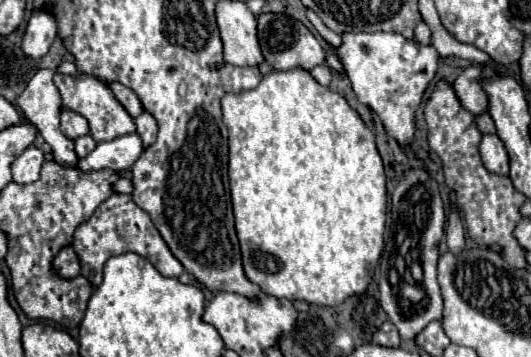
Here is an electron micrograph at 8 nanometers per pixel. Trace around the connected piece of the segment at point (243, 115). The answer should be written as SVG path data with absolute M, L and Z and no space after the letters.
M304 68L274 70L262 76L256 88L244 90L238 94L226 94L222 98L222 114L224 114L222 120L228 128L228 146L230 146L228 178L232 184L232 206L234 206L234 216L236 216L236 232L238 232L244 272L248 280L258 284L262 292L270 296L288 298L288 300L304 300L308 304L320 304L320 306L336 306L344 302L348 296L364 292L380 260L380 254L382 254L388 198L386 174L384 174L382 158L376 148L376 138L374 138L374 132L362 122L360 114L352 110L338 92L332 92L330 88L320 86L312 78L312 74Z

